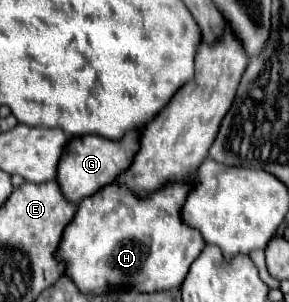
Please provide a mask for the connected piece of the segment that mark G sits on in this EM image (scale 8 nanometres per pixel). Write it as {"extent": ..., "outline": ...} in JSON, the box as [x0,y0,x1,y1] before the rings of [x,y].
{"extent":[58,129,142,203],"outline":[[[134,129],[122,137],[122,141],[110,141],[98,135],[86,135],[86,137],[72,137],[70,143],[66,145],[60,165],[58,165],[58,183],[64,193],[64,197],[72,203],[80,203],[82,199],[94,195],[98,189],[104,185],[112,183],[126,165],[130,165],[130,157],[138,151],[138,133],[142,129]]]}

